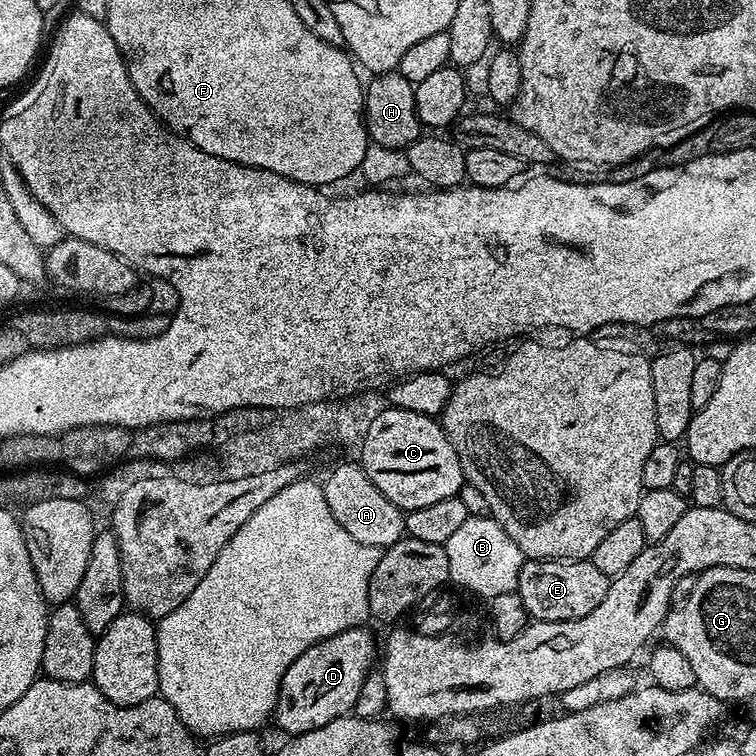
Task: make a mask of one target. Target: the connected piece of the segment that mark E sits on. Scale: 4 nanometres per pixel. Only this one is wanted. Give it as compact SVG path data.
M525 559L518 574L515 592L522 598L532 620L566 622L586 618L606 598L610 577L602 574L598 566L586 560L529 560Z

